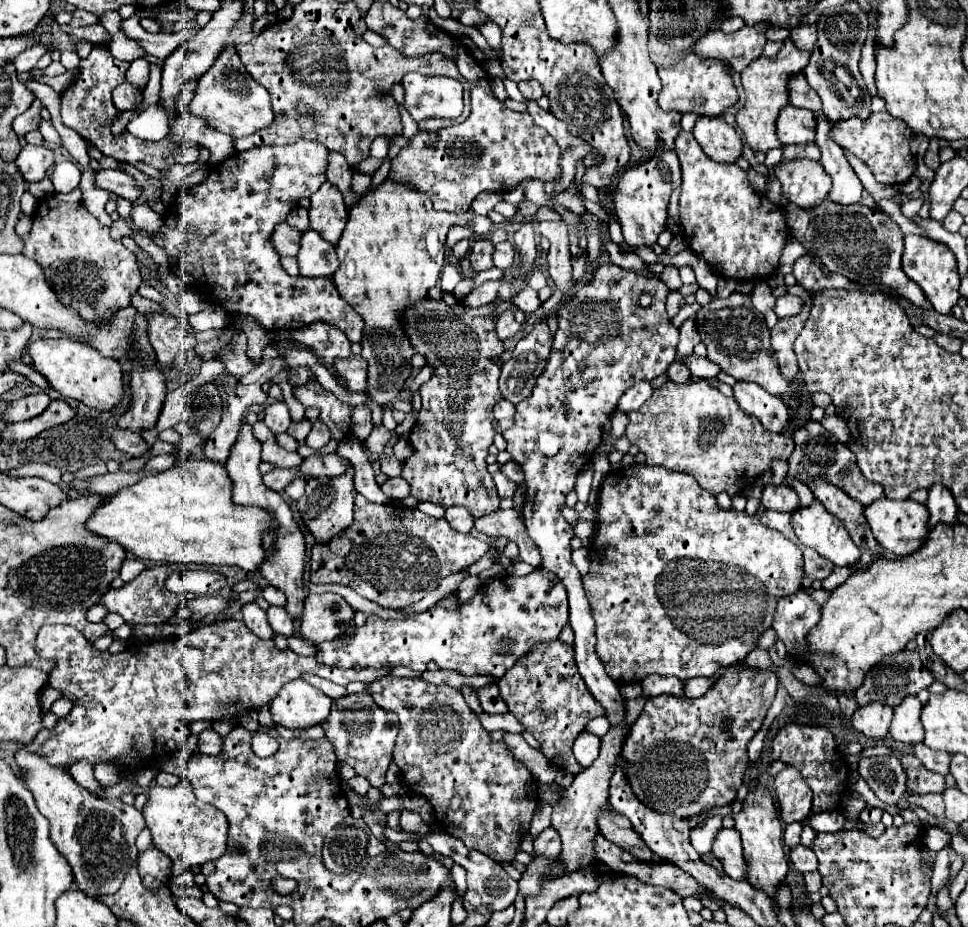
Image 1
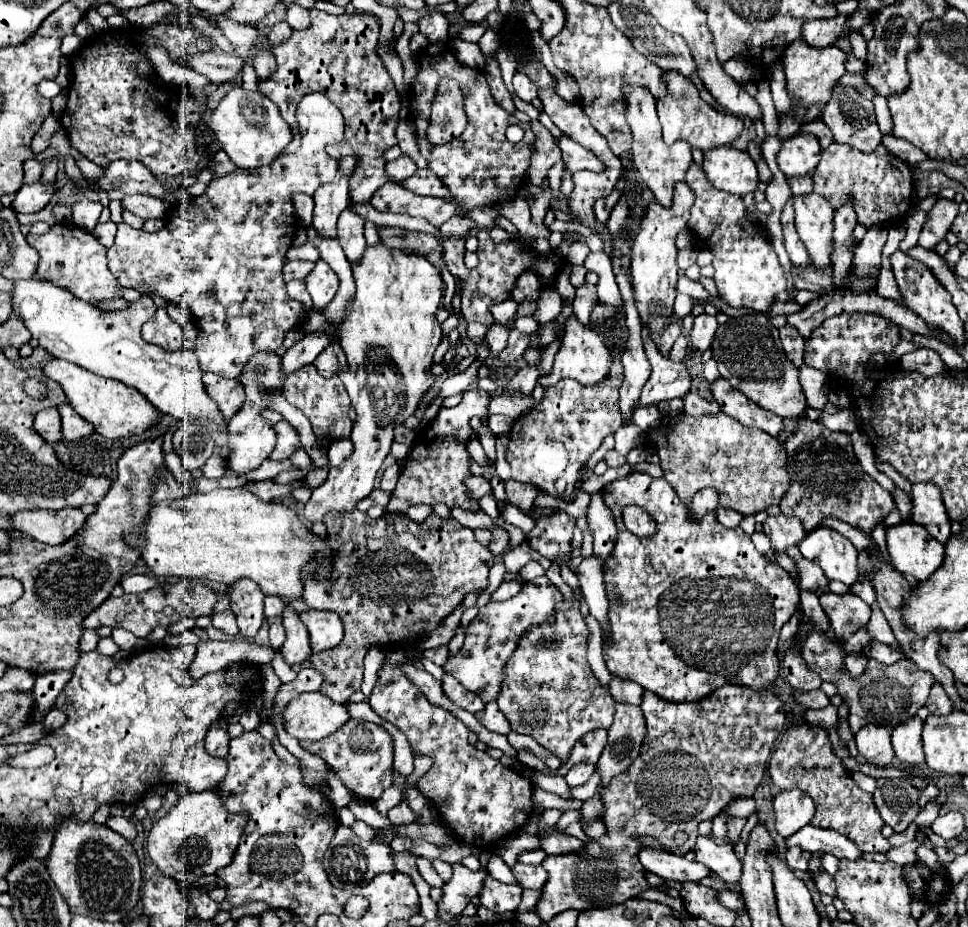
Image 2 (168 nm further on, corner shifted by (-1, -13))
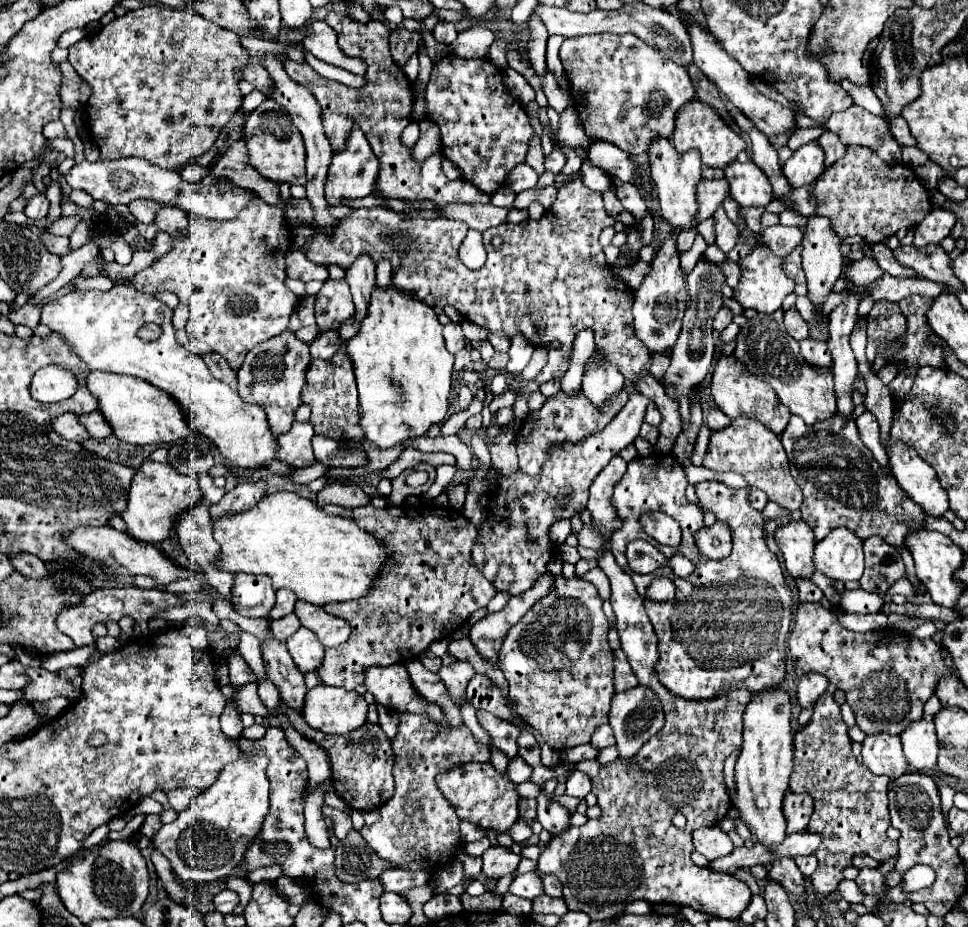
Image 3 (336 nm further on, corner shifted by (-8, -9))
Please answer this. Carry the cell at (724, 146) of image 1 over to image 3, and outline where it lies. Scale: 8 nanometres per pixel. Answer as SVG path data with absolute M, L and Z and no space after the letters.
M736 161L728 167L724 167L724 177L728 177L730 195L742 207L752 207L752 205L766 207L770 203L772 185L768 183L764 171L760 171L760 167L756 167L756 163Z

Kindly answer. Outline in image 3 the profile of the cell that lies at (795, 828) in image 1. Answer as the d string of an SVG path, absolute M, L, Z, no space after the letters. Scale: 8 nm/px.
M806 855L806 857L796 857L794 861L796 861L798 869L800 869L802 873L804 873L804 877L810 877L810 875L814 873L816 865L818 865L818 861L816 861L816 857L814 857L814 855Z

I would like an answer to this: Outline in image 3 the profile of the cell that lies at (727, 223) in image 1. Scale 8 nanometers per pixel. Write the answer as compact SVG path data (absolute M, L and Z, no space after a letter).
M762 243L756 245L750 255L740 259L738 265L740 265L740 281L738 287L734 289L734 299L742 307L752 307L760 315L770 315L776 309L780 309L784 297L794 291L794 281L784 275L782 259L778 255L772 255L772 251L768 251L768 247L764 247Z

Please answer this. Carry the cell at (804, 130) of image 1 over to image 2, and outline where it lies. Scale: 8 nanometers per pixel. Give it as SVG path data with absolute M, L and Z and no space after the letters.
M799 133L783 141L781 151L777 153L777 165L785 177L801 177L813 173L821 159L821 147L813 135Z

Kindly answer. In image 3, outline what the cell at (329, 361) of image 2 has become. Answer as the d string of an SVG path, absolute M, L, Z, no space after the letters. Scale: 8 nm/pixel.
M326 331L320 337L316 337L310 345L310 355L312 359L332 359L336 351L342 347L342 339L336 331Z

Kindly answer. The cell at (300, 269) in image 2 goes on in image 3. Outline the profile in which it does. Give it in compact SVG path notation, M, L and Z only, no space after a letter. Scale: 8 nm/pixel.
M292 249L286 255L286 275L300 281L324 281L328 279L328 267L320 267L318 263L312 263L304 251Z

